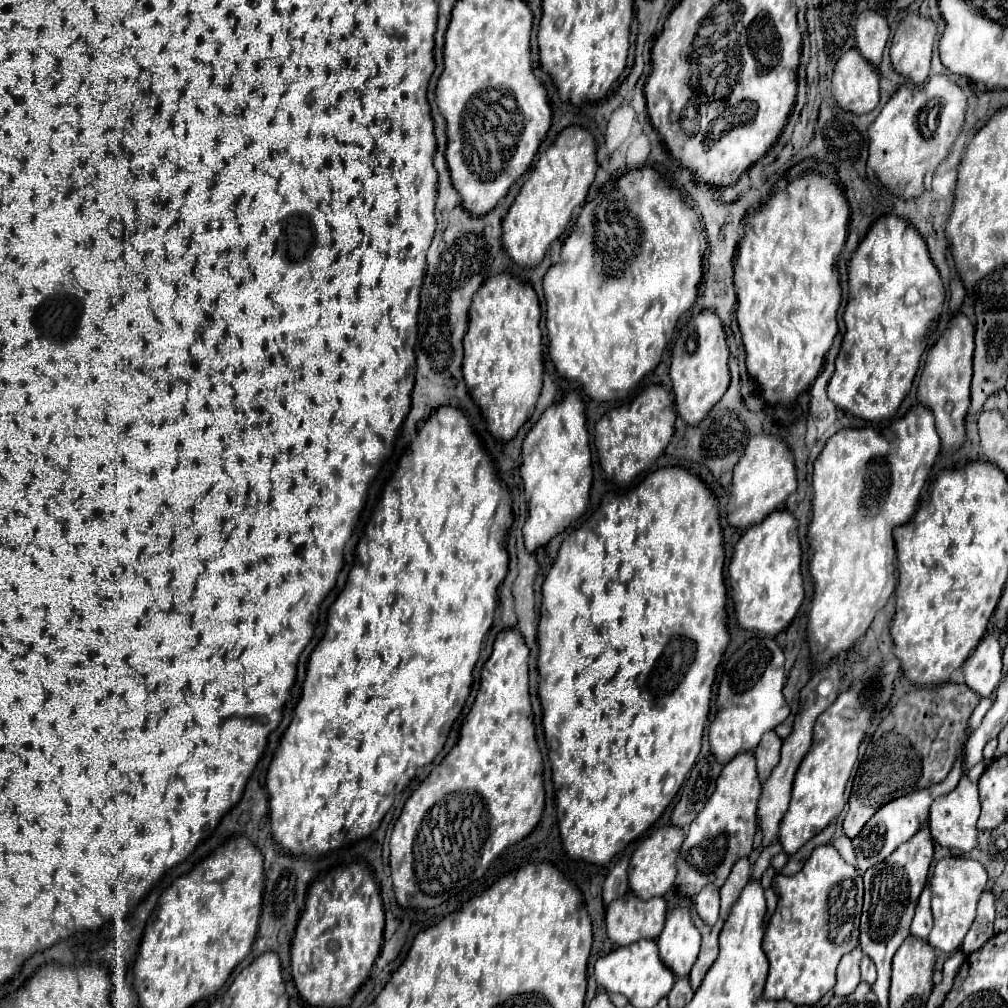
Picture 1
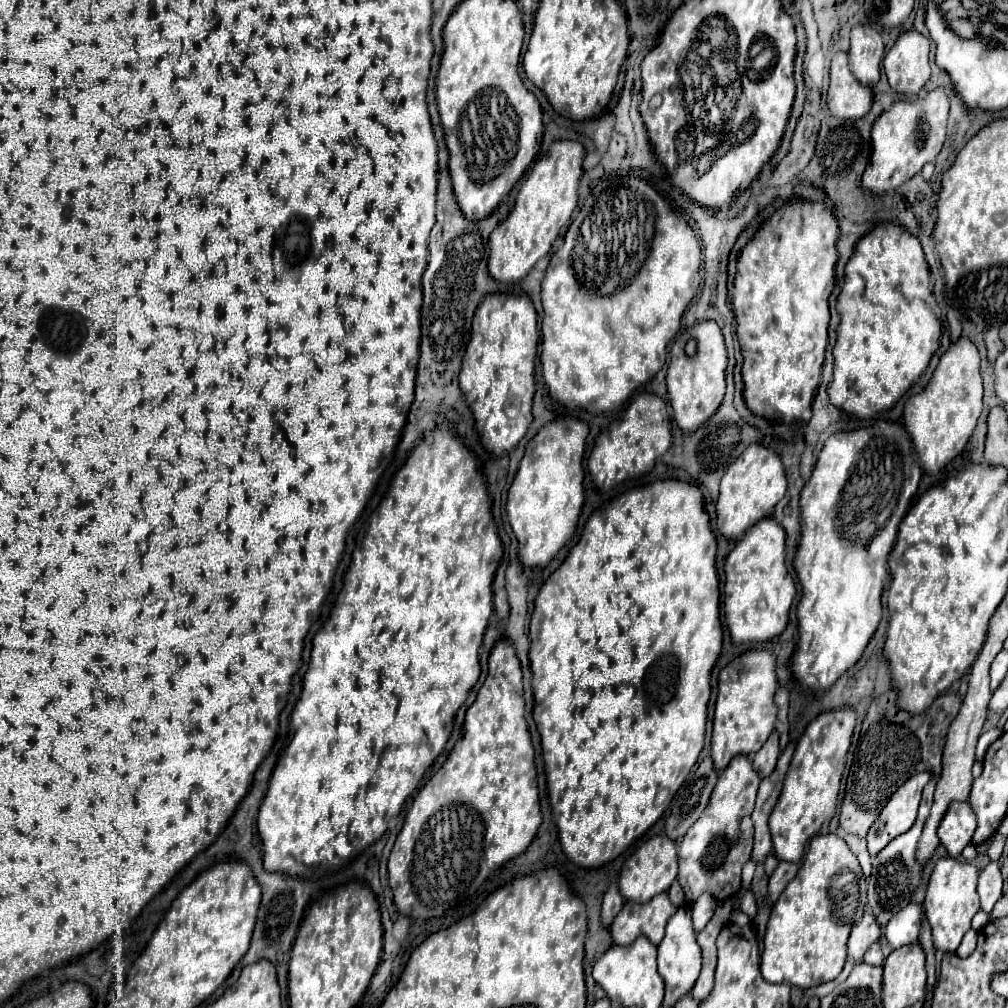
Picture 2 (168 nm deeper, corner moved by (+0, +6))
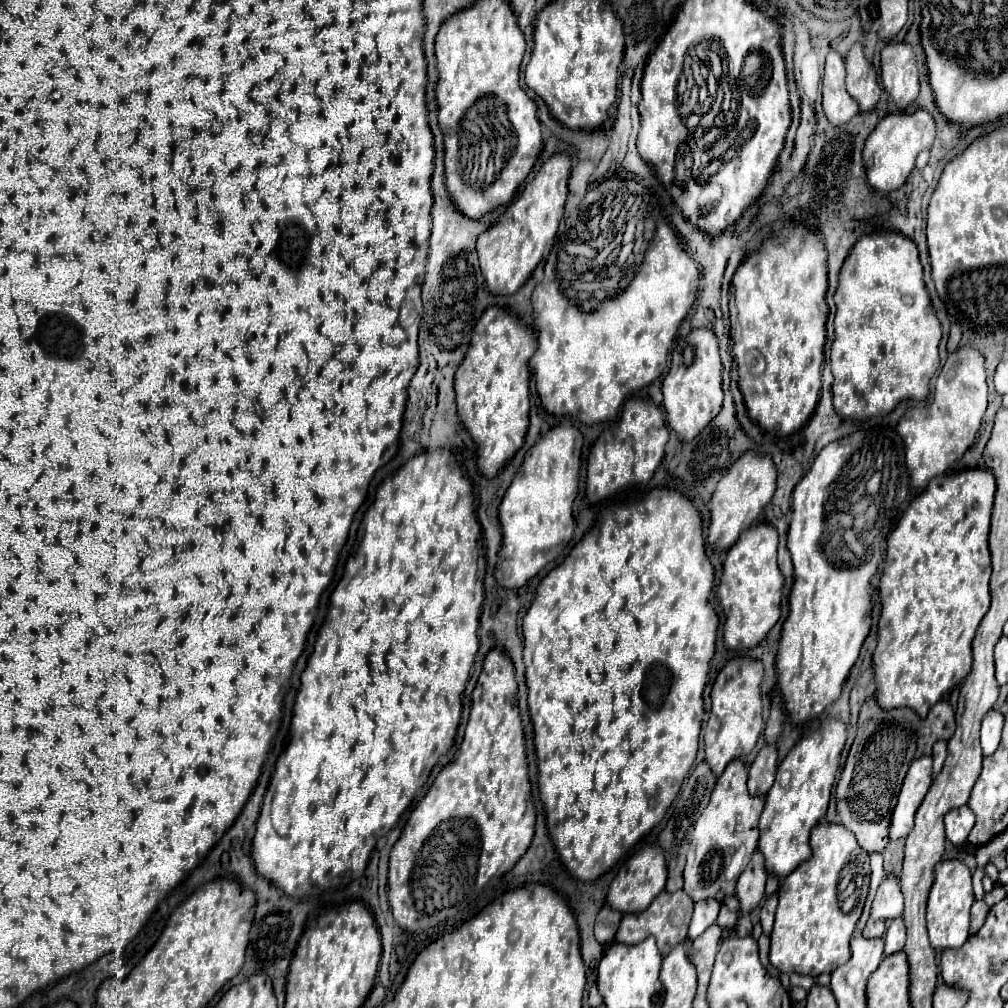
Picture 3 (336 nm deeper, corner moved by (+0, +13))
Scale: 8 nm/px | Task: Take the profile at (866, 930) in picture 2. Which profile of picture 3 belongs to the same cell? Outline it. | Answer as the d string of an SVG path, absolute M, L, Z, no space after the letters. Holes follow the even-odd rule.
M888 876L882 880L876 898L870 908L870 920L890 920L902 914L904 902L902 902L902 892L900 884L894 876Z

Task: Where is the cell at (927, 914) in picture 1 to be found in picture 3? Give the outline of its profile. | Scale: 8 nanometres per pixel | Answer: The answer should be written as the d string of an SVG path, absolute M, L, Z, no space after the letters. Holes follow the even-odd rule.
M902 916L894 918L888 932L886 932L886 948L884 948L884 954L894 954L898 950L904 948L904 942L906 942L906 924L902 920Z

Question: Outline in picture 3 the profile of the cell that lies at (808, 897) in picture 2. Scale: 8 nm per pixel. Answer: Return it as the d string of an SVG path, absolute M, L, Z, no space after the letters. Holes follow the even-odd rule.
M830 822L814 826L810 846L812 858L788 874L780 886L776 920L770 934L770 964L780 972L798 972L816 978L822 972L834 972L850 960L850 938L862 914L870 880L868 856L858 846L854 834L842 824ZM840 870L842 880L850 878L850 904L844 902L846 896L842 896L842 908L838 900Z

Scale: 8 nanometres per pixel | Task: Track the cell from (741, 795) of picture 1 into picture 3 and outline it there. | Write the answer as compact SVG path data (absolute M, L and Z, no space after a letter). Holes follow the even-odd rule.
M740 758L732 760L722 772L722 776L716 780L716 788L710 796L710 802L694 824L694 834L690 840L684 868L684 890L694 902L704 898L722 900L734 894L738 878L728 878L726 874L732 856L740 846L744 846L744 850L748 850L744 860L748 860L750 852L758 844L758 820L764 810L764 796L752 796L748 792L746 780L748 766Z

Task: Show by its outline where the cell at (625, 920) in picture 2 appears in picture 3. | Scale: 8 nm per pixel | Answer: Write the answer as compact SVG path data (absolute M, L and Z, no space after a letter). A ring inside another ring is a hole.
M664 890L652 900L652 904L646 910L622 916L622 922L620 922L618 932L616 932L616 940L624 942L624 944L636 944L636 942L642 942L646 936L654 936L658 950L662 954L666 954L666 952L670 952L670 948L674 944L678 944L676 940L686 938L688 922L692 916L692 906L694 906L694 902L690 900L690 896L686 896L684 890L678 890L678 892L666 892Z

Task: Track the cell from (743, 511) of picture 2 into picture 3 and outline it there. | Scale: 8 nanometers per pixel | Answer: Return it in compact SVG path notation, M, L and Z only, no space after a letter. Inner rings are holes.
M756 452L742 454L726 476L718 482L712 500L710 500L710 528L708 528L708 544L714 550L730 548L738 536L762 514L764 506L772 500L776 490L776 464L770 456L762 456Z

